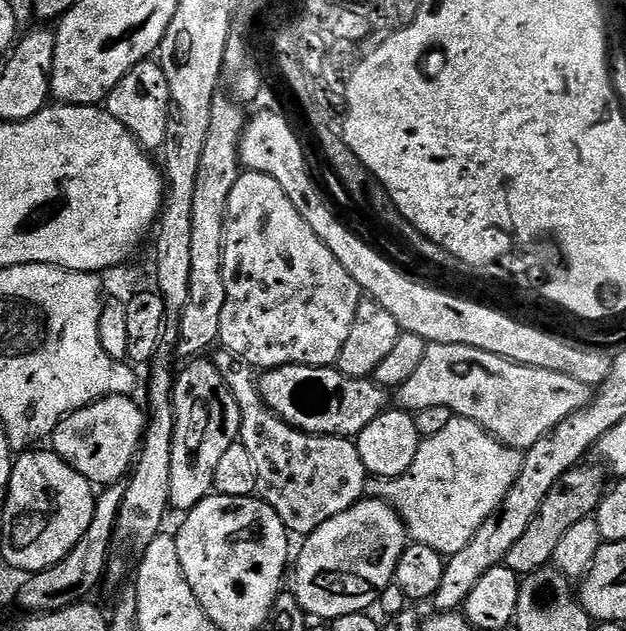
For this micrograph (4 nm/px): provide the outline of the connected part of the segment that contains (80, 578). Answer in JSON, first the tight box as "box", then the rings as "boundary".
{"box":[20,483,124,614],"boundary":[[[114,483],[107,485],[97,495],[96,505],[94,506],[94,518],[82,534],[78,546],[62,558],[54,566],[50,566],[44,572],[37,572],[29,575],[28,580],[20,588],[20,604],[28,614],[39,614],[41,612],[57,612],[71,604],[81,603],[85,599],[87,592],[92,592],[96,588],[96,583],[106,576],[106,569],[110,559],[108,550],[114,546],[114,535],[116,531],[116,518],[118,510],[122,506],[124,497],[124,484]]]}

